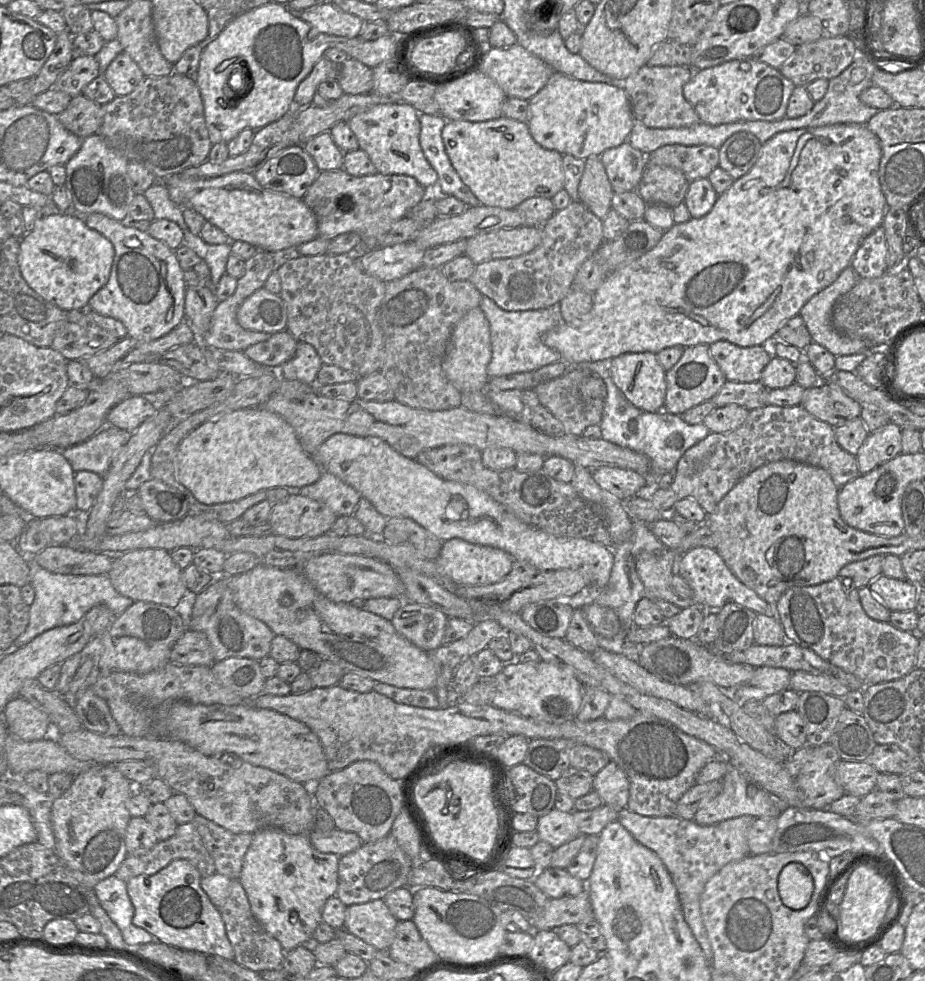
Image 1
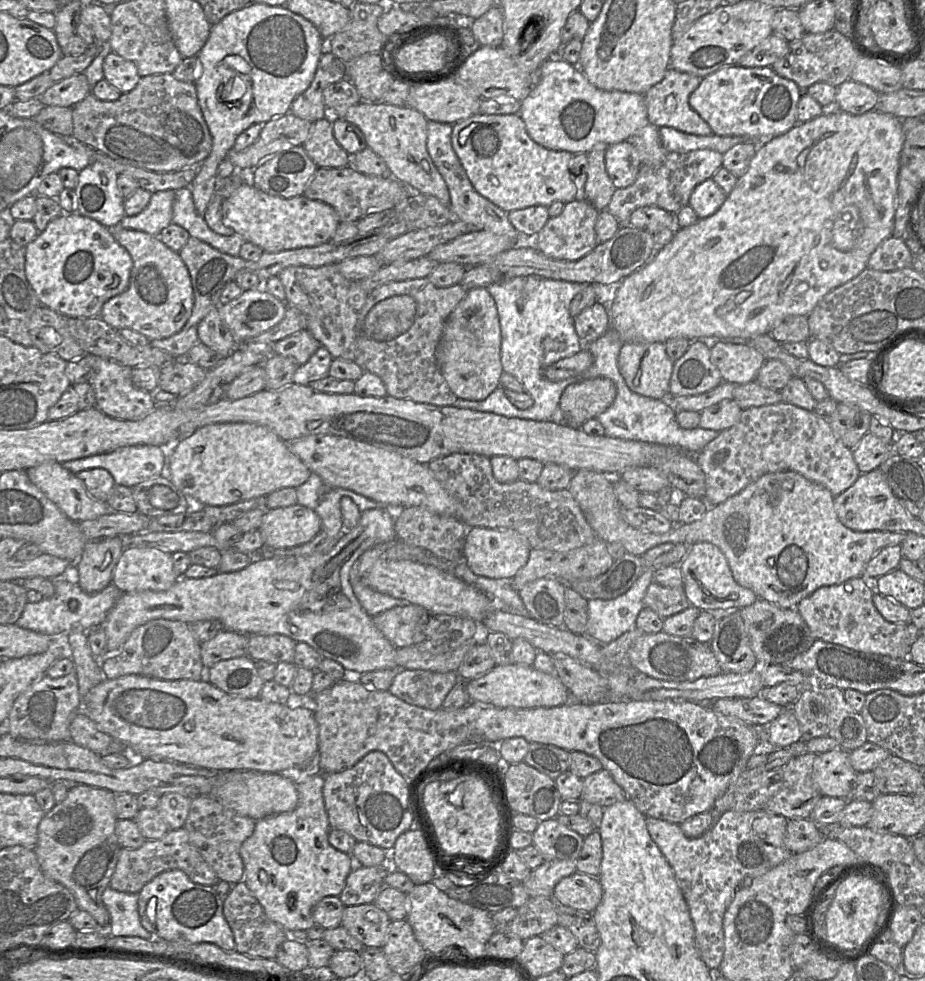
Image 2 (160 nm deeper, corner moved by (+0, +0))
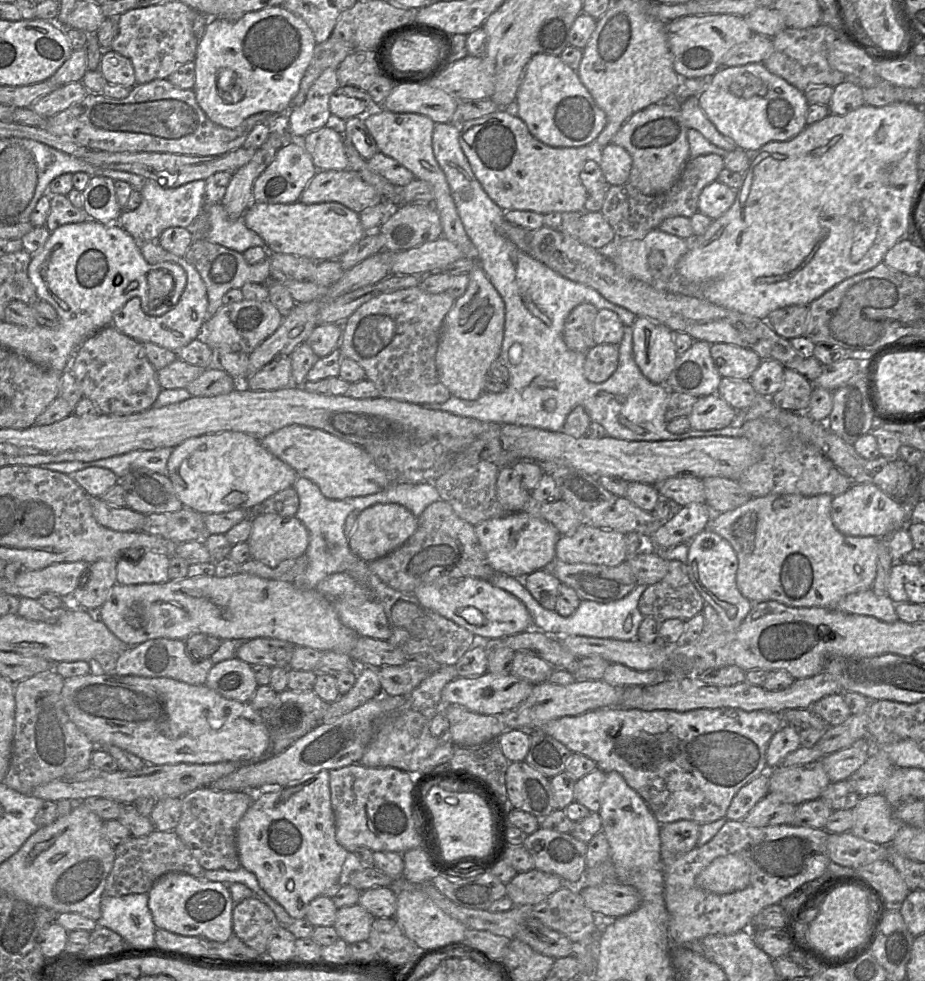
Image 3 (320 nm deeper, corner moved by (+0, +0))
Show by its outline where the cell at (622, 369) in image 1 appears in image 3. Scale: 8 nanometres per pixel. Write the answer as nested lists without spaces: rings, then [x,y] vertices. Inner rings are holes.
[[[637,317],[633,329],[633,356],[641,373],[652,383],[666,385],[678,358],[673,331],[645,317]]]

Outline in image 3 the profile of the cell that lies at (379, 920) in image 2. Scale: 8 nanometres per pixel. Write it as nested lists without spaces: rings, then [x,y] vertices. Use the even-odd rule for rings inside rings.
[[[359,904],[339,908],[333,925],[340,939],[348,944],[366,941],[375,917]]]

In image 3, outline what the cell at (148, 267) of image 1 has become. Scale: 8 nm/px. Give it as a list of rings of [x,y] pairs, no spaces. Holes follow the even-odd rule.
[[[156,241],[140,243],[140,251],[144,259],[150,264],[173,262],[181,266],[186,272],[187,284],[178,303],[165,314],[160,316],[147,315],[141,308],[140,299],[134,297],[114,313],[111,325],[140,343],[149,342],[177,352],[201,335],[202,326],[207,320],[208,298],[205,283],[195,267],[184,257],[165,250]]]

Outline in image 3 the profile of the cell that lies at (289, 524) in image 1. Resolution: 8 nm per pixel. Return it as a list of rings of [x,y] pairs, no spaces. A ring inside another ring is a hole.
[[[256,513],[247,543],[252,559],[276,567],[284,560],[305,554],[309,532],[295,515]]]

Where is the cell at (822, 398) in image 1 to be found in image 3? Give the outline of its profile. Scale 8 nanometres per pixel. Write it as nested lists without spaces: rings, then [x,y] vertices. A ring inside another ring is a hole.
[[[785,369],[783,385],[770,399],[782,409],[805,412],[810,404],[814,384],[792,369]]]

